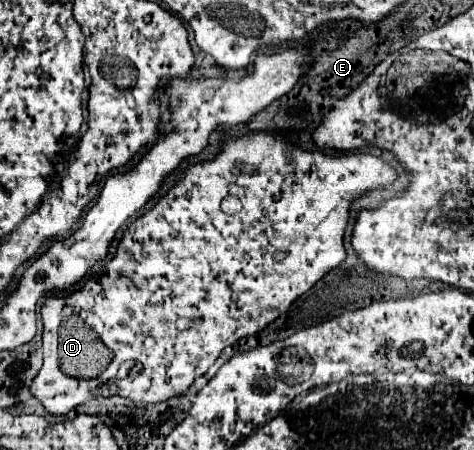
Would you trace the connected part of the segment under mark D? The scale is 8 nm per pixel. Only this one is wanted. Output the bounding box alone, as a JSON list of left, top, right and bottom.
[31,131,397,415]

